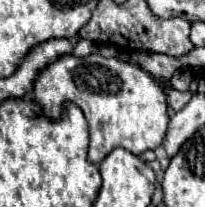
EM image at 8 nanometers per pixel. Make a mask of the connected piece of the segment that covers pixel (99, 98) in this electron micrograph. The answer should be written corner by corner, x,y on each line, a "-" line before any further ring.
92,53
88,57
62,55
46,65
34,79
32,101
50,121
62,117
64,103
74,103
84,111
90,125
88,161
98,165
112,149
124,147
134,155
156,149
168,125
168,103
160,85
138,65

